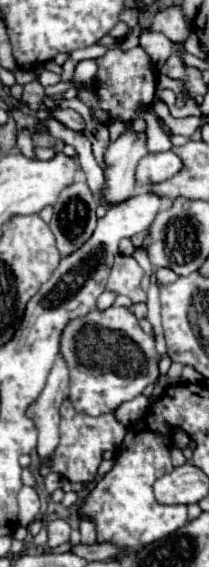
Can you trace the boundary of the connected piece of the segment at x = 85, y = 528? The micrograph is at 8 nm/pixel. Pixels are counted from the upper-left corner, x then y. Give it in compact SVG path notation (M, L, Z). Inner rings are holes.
M81 522L79 526L79 532L81 532L81 542L83 544L93 544L95 542L95 524L93 522Z

